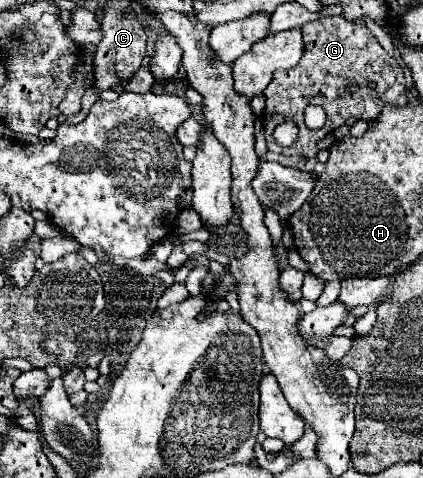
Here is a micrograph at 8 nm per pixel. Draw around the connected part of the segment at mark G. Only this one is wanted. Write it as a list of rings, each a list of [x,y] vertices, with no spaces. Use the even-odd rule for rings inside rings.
[[[343,16],[319,18],[315,22],[303,24],[299,30],[305,42],[305,50],[299,64],[291,70],[275,72],[271,84],[263,92],[267,100],[263,112],[263,128],[269,150],[281,152],[285,156],[305,154],[307,158],[311,158],[315,142],[325,138],[335,128],[343,126],[347,118],[353,116],[355,120],[371,122],[381,116],[385,104],[407,104],[405,78],[401,66],[381,48],[381,44],[369,32],[363,20],[347,22]],[[309,104],[319,104],[327,114],[327,122],[319,130],[309,130],[303,122],[303,110]],[[285,120],[293,120],[299,126],[299,140],[289,148],[271,142],[273,128]]]

